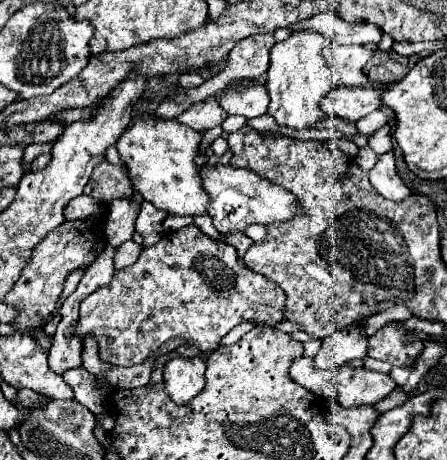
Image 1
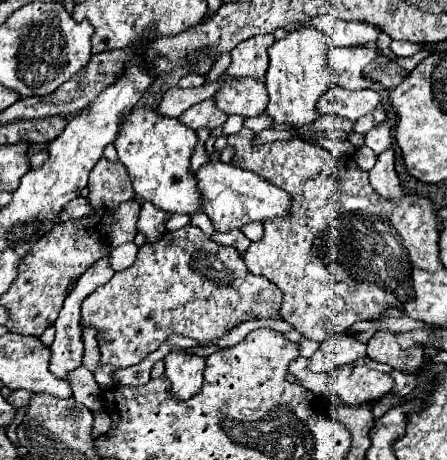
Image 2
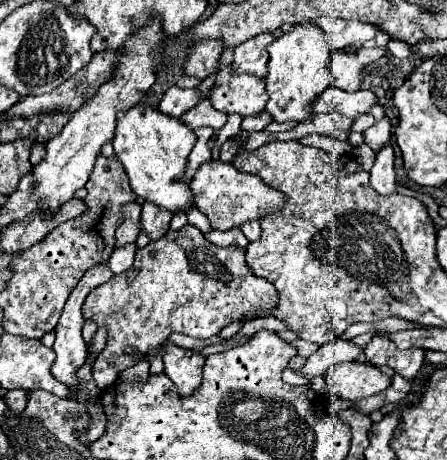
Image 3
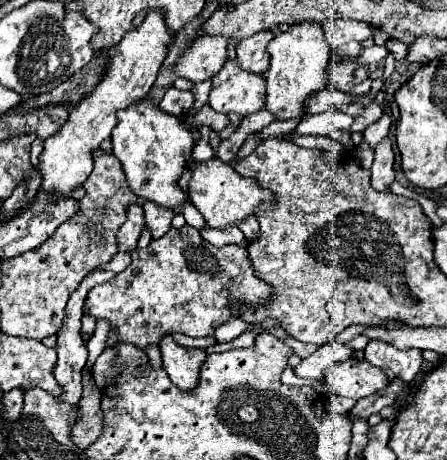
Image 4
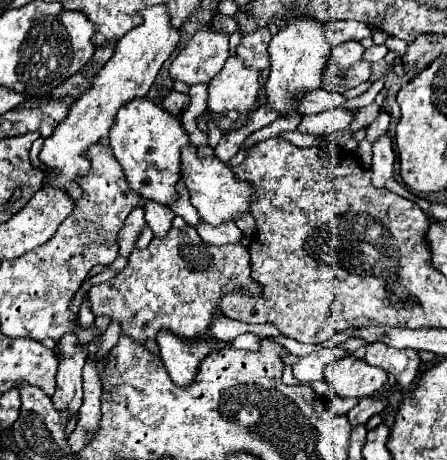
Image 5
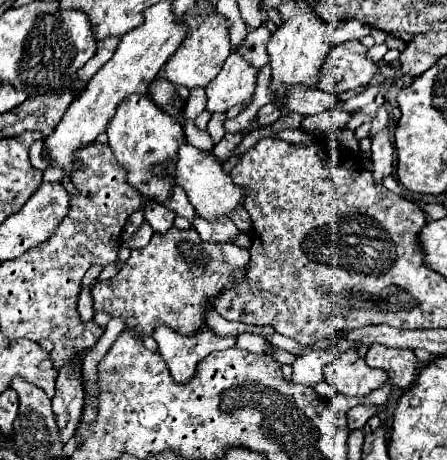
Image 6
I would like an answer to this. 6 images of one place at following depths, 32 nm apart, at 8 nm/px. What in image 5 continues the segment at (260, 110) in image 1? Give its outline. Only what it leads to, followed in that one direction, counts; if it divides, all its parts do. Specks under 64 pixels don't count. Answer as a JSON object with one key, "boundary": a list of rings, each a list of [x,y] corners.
{"boundary":[[[230,56],[208,84],[208,110],[216,114],[226,114],[232,108],[248,112],[256,104],[258,88],[258,72],[244,66],[238,56]]]}

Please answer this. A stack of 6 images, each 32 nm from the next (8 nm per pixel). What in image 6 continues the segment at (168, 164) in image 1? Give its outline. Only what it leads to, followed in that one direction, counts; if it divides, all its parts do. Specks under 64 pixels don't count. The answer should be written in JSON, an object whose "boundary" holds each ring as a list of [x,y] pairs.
{"boundary":[[[130,96],[128,100],[120,102],[120,108],[116,108],[116,114],[112,116],[108,128],[108,146],[112,148],[118,162],[128,170],[128,182],[148,198],[156,198],[164,202],[172,190],[170,178],[160,178],[152,174],[152,166],[164,164],[168,160],[174,160],[176,150],[180,144],[186,142],[184,128],[172,120],[168,114],[164,114],[148,96]]]}

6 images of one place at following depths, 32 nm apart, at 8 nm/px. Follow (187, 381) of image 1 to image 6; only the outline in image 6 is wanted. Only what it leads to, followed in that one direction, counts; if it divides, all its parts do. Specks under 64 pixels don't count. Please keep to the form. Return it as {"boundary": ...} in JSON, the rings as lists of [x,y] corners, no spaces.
{"boundary":[[[158,326],[152,332],[152,338],[156,340],[158,352],[164,358],[172,378],[178,384],[188,382],[196,372],[196,364],[202,358],[206,358],[210,352],[236,346],[234,336],[220,338],[208,326],[200,328],[200,332],[190,334],[190,336],[182,336],[168,326]]]}

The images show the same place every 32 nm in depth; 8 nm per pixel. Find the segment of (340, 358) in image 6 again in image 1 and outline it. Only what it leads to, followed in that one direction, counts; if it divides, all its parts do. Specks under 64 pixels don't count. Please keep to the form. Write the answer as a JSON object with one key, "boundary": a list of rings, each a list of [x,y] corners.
{"boundary":[[[345,365],[338,368],[334,376],[334,390],[344,408],[376,404],[384,396],[388,396],[394,388],[396,384],[390,378],[390,374],[372,372],[366,370],[364,366],[352,368]]]}

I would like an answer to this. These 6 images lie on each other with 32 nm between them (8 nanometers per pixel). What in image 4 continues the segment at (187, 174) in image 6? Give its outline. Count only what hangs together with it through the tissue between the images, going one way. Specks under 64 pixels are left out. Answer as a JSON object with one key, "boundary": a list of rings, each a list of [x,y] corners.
{"boundary":[[[186,156],[186,168],[192,170],[192,178],[188,182],[190,188],[190,202],[198,208],[204,216],[206,224],[212,228],[224,228],[230,224],[238,224],[240,220],[254,216],[256,206],[264,200],[272,200],[272,192],[266,192],[256,184],[256,180],[242,178],[234,172],[234,168],[218,158],[210,158],[206,162],[192,162]]]}

